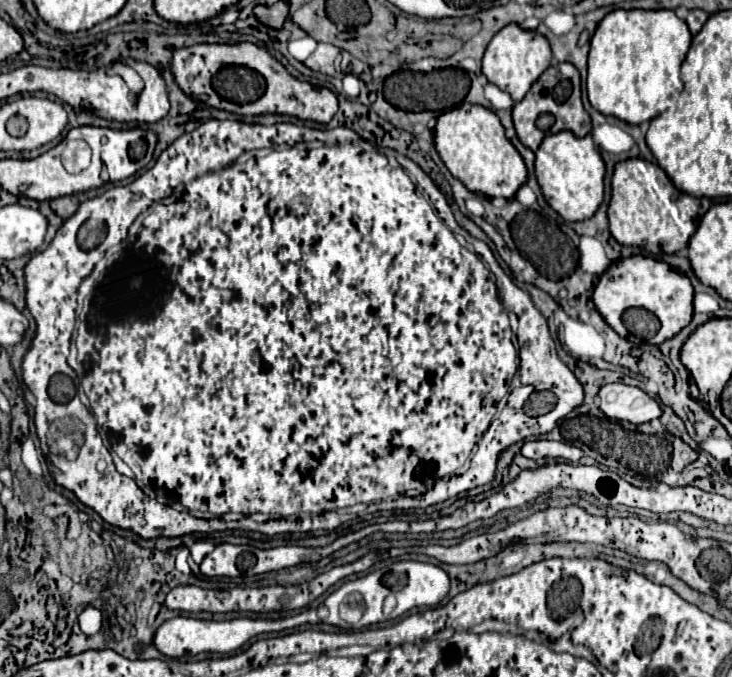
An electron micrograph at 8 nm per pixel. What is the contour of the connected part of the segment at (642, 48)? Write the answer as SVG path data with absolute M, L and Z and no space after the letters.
M613 10L611 14L607 14L603 18L603 22L597 26L597 32L593 36L593 40L590 42L590 50L587 60L587 94L588 99L595 110L599 110L601 114L605 116L615 116L627 124L643 124L643 122L649 122L653 120L655 116L661 114L661 102L671 98L673 94L677 94L683 86L683 72L685 72L685 62L687 62L687 54L689 54L689 46L693 42L693 36L697 34L692 34L689 32L689 28L681 18L677 18L677 14L673 10Z

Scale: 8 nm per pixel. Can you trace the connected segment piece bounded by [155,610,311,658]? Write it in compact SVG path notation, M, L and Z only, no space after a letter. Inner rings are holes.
M303 610L295 616L287 616L287 618L279 618L279 620L267 620L267 618L235 618L235 620L223 620L223 622L213 622L213 620L197 620L197 618L185 618L185 616L177 616L167 620L165 624L159 626L157 634L155 634L155 646L161 654L169 656L169 658L181 658L187 654L201 654L201 652L219 652L219 654L229 654L239 650L249 638L257 636L257 634L265 634L265 632L281 632L287 628L295 628L301 626L309 620L309 612Z

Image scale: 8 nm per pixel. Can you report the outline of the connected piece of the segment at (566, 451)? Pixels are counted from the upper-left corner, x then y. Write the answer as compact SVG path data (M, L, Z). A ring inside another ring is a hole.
M531 440L525 442L525 446L521 448L521 454L533 460L541 460L541 458L563 458L569 462L577 462L583 456L581 448L563 444L563 442L551 442L551 440Z

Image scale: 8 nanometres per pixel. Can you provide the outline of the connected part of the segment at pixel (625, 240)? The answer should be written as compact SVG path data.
M631 158L619 162L611 182L609 202L609 230L611 236L623 246L637 246L649 254L677 254L687 248L689 238L695 234L701 216L709 210L707 198L693 198L673 186L669 176L651 162Z

